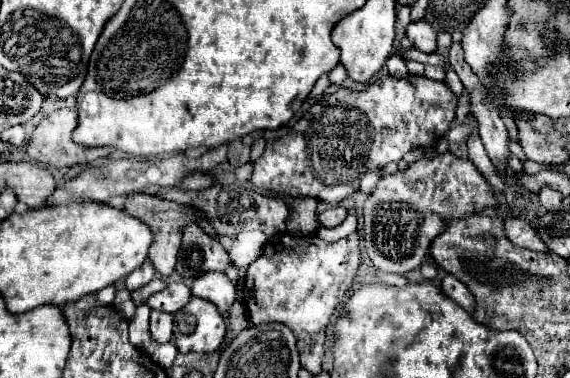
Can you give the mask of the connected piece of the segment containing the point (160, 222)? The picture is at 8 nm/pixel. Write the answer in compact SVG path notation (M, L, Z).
M147 193L129 195L125 211L129 215L133 215L133 217L139 217L141 221L145 221L153 229L155 241L153 241L153 249L151 249L149 257L151 257L155 269L161 275L171 275L173 269L175 269L175 259L177 259L179 247L181 247L181 241L183 241L183 229L189 223L197 223L197 219L203 219L203 221L209 223L209 217L205 215L203 209L187 207L187 205L181 205L181 203L175 203L175 201L167 201L167 199L161 199L161 197L155 197L155 195L147 195Z

